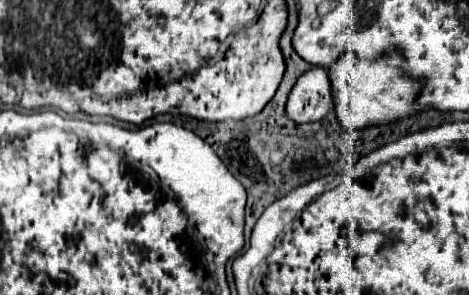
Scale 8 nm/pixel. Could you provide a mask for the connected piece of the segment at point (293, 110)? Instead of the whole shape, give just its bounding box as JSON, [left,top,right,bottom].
[287,66,331,124]

